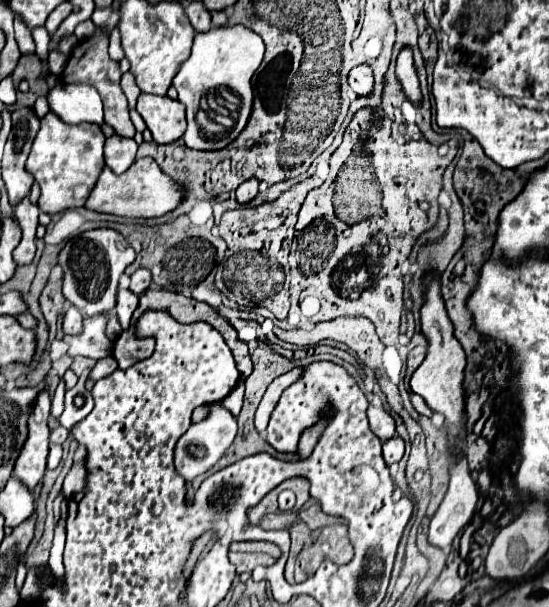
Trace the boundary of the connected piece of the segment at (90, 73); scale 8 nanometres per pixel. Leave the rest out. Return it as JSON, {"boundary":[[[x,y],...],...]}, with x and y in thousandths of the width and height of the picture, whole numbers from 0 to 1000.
{"boundary":[[[175,48],[168,61],[146,68],[131,81],[131,87],[124,91],[120,114],[113,120],[113,130],[120,137],[160,137],[160,140],[175,143],[175,150],[182,153],[182,160],[189,166],[189,203],[197,203],[219,226],[244,226],[248,216],[244,216],[244,206],[233,189],[230,157],[219,147],[219,127],[222,127],[222,117],[219,117],[215,104],[197,94],[197,58],[189,58],[182,48]]]}

